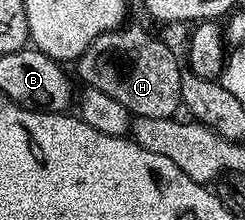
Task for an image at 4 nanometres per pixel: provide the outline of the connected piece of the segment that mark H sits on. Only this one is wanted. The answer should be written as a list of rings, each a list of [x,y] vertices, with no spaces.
[[[126,23],[94,37],[81,50],[78,59],[78,73],[86,80],[85,84],[104,91],[104,95],[116,99],[116,103],[124,103],[126,110],[134,117],[173,117],[176,107],[182,104],[180,77],[183,68],[179,54],[177,57],[160,38],[153,37],[141,24]]]

